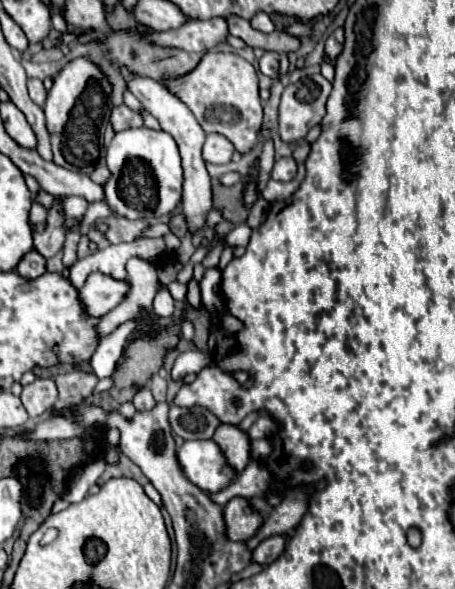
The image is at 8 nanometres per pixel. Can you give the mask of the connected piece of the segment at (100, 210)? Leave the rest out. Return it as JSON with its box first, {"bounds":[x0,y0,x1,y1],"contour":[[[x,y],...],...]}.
{"bounds":[79,202,121,236],"contour":[[[95,202],[95,204],[91,204],[89,208],[87,208],[87,214],[85,214],[85,218],[83,218],[83,226],[79,228],[79,232],[81,232],[81,236],[85,236],[87,234],[87,228],[95,222],[95,220],[101,220],[101,218],[109,218],[109,216],[115,216],[115,218],[121,218],[121,216],[117,216],[105,202]]]}

